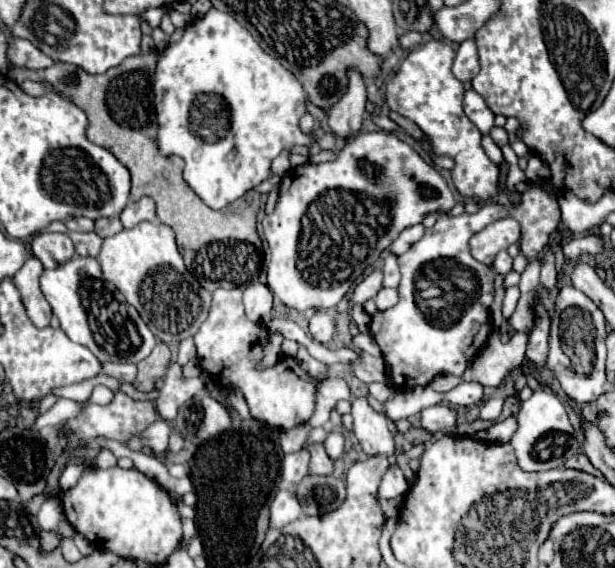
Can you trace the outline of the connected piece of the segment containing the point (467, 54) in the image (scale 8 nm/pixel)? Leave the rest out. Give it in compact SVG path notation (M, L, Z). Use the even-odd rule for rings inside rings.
M466 39L460 43L454 65L452 65L452 73L456 79L464 81L472 81L472 77L480 71L480 61L478 61L478 51L476 51L476 43L474 39Z

